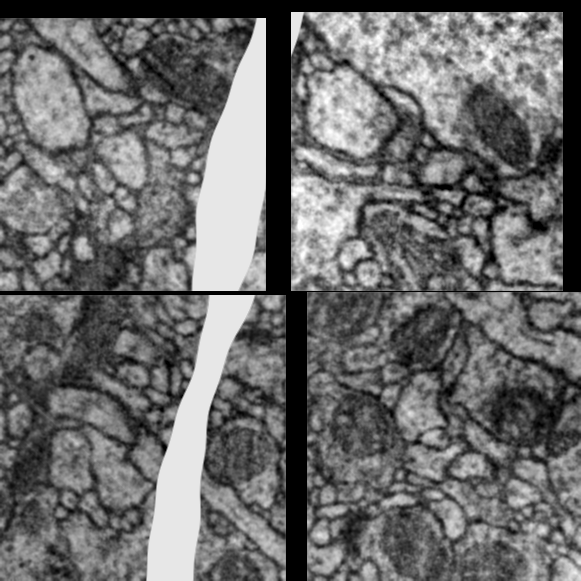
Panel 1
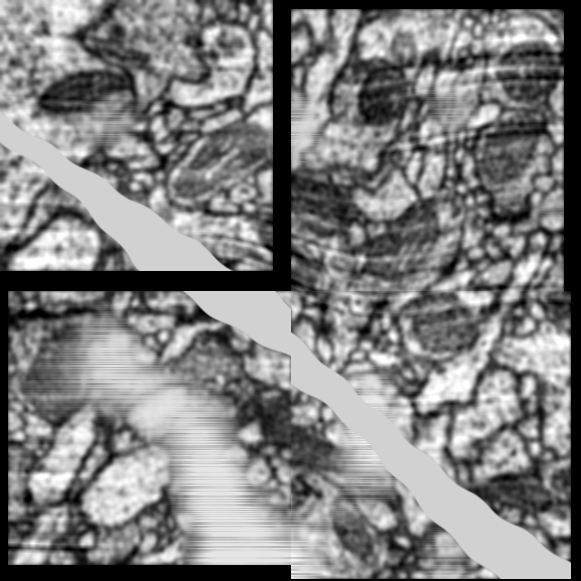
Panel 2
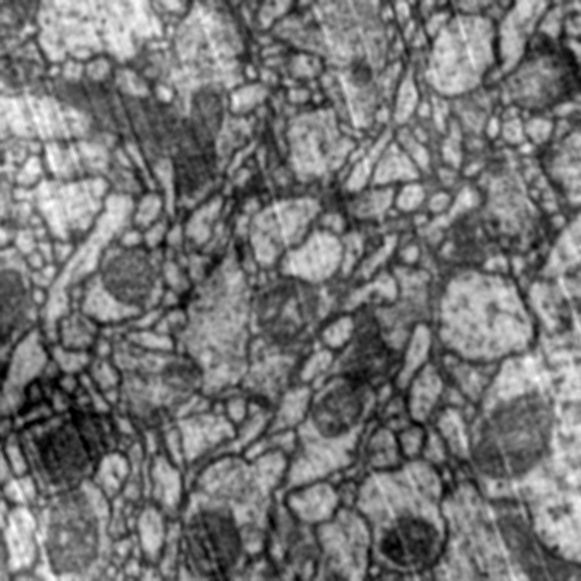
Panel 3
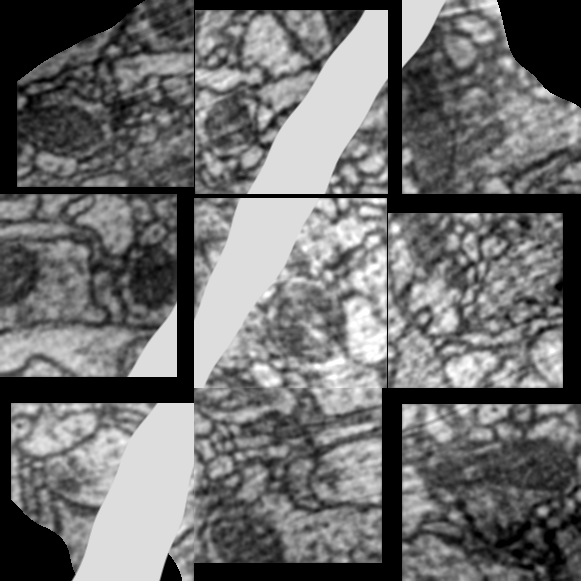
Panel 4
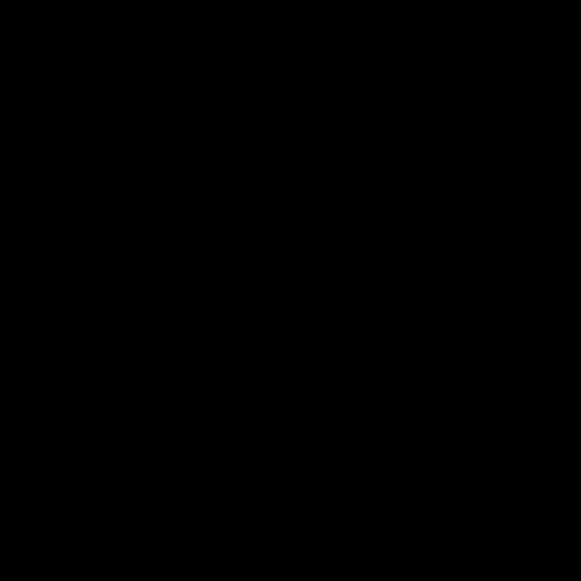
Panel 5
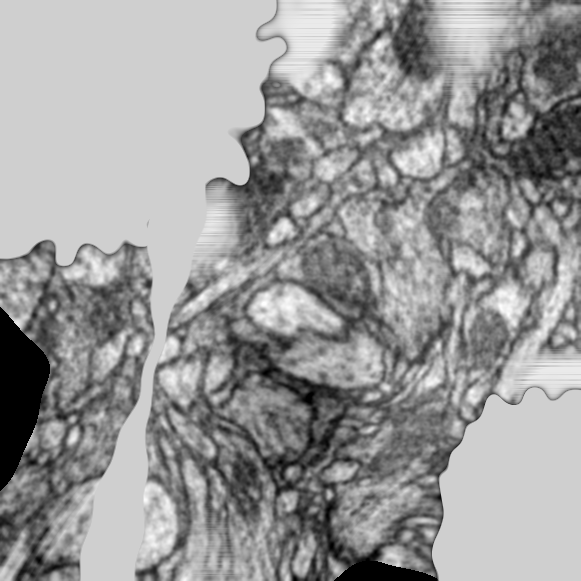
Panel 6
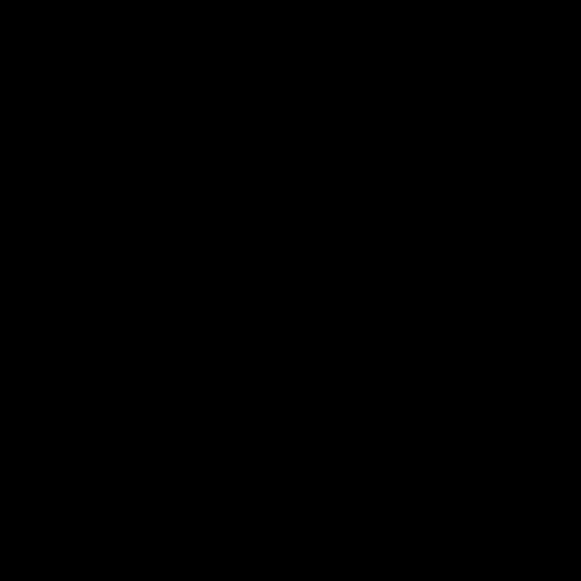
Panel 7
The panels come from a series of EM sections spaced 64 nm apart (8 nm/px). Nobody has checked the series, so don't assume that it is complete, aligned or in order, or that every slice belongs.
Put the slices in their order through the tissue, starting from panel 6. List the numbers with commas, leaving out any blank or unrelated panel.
6, 3, 4, 1, 2

